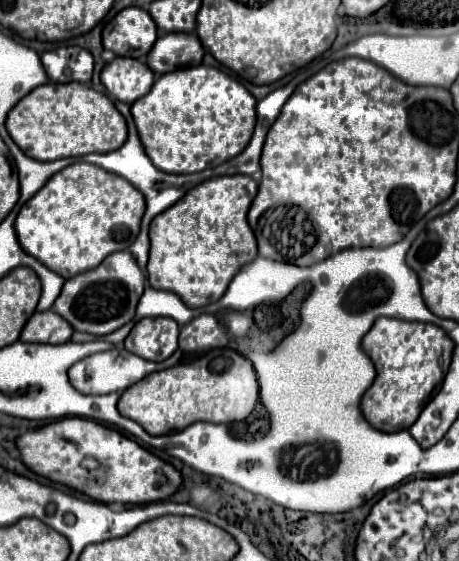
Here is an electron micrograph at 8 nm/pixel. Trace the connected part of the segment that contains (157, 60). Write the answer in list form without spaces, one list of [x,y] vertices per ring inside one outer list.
[[[164,33],[158,37],[158,43],[150,49],[148,67],[156,73],[168,73],[180,67],[200,65],[204,47],[200,39],[192,33]]]

